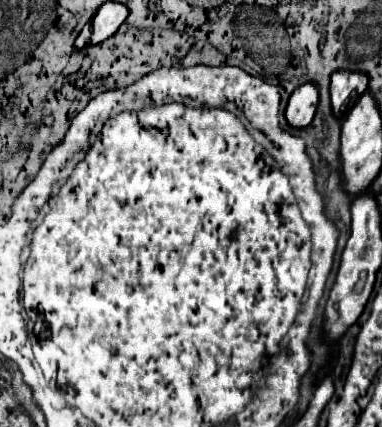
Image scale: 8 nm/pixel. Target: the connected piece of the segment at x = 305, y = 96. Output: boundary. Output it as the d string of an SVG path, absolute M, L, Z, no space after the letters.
M303 84L297 88L287 102L285 120L293 128L305 128L311 124L315 116L315 104L319 102L319 94L315 92L315 84Z

